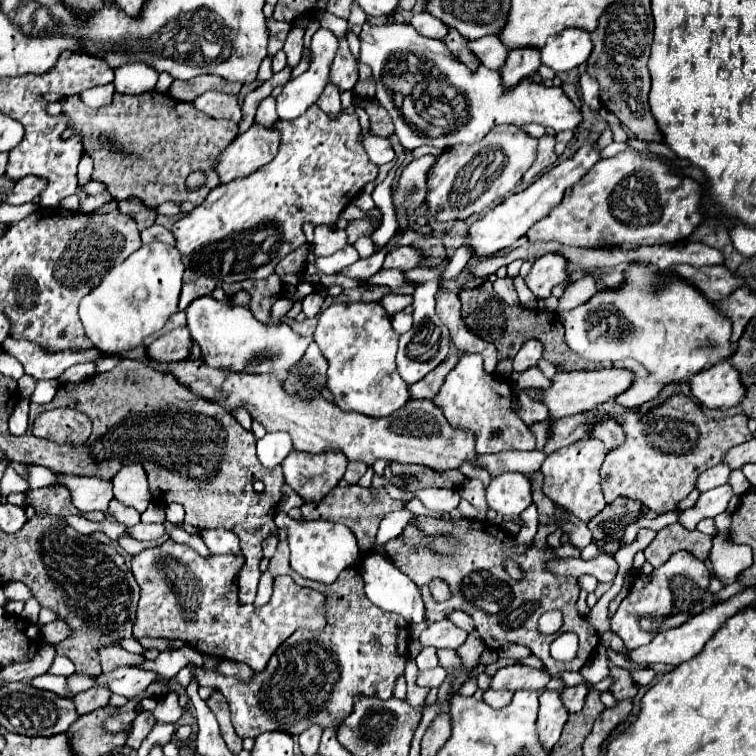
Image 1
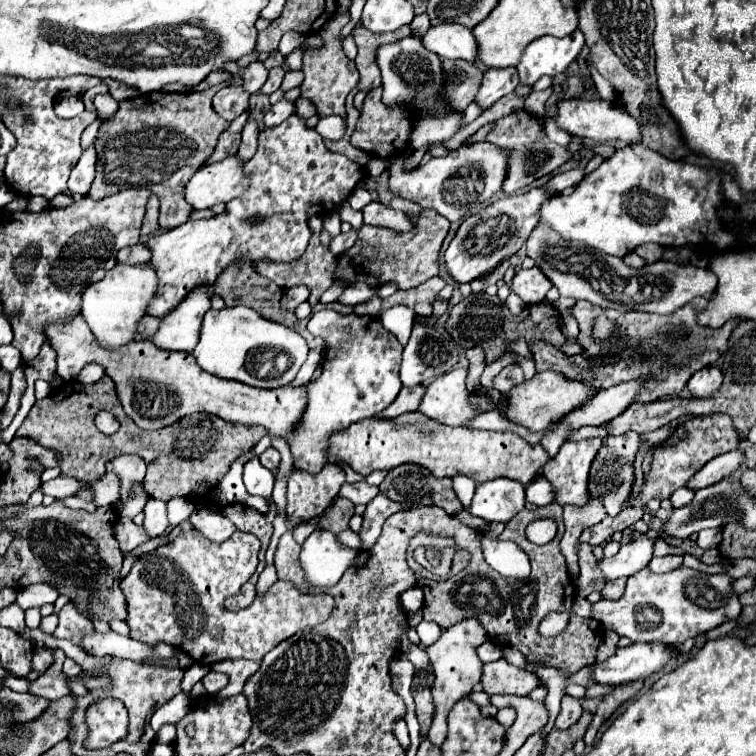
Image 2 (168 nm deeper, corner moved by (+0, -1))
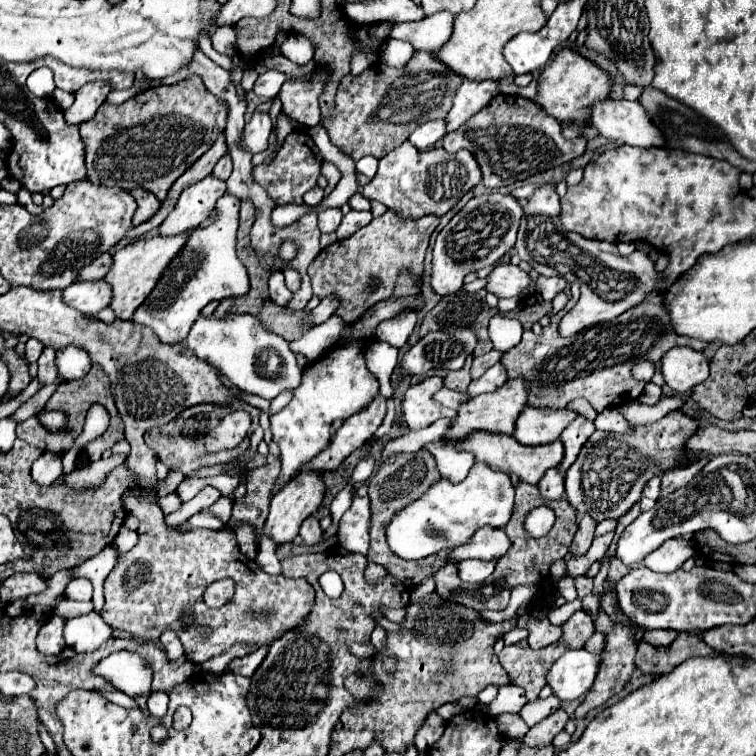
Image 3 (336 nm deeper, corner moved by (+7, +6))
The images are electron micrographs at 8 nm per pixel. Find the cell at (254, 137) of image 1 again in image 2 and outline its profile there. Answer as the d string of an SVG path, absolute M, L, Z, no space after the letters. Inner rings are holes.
M236 153L222 161L200 165L186 187L186 201L192 205L192 209L208 209L216 203L228 203L244 193L250 183L244 163L246 161L242 161Z

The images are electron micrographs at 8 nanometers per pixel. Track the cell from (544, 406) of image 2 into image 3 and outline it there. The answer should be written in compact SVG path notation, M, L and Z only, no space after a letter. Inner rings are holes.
M523 378L509 380L499 390L469 398L469 402L461 404L449 430L443 434L443 440L463 440L465 436L469 436L469 432L479 432L479 430L497 432L497 434L511 434L515 430L515 420L525 406L527 406L527 390L523 386Z

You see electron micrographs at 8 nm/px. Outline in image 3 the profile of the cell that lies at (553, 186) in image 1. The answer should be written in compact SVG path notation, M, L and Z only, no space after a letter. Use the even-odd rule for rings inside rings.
M481 194L471 198L437 234L433 248L431 288L439 296L449 296L461 290L463 278L469 272L499 262L515 244L515 234L521 220L521 206L513 196Z

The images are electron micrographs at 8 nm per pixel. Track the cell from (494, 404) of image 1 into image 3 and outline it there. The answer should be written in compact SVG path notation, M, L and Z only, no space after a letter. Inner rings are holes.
M431 376L419 384L409 386L409 390L403 396L403 418L409 430L419 430L431 426L439 418L451 418L453 410L441 406L433 400L435 392L443 388L443 380L437 376Z

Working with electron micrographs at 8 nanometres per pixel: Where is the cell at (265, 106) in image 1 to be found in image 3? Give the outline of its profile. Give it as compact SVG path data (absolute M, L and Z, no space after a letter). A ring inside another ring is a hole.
M223 156L223 158L215 164L215 168L213 168L213 176L217 176L219 180L227 180L229 174L231 174L231 170L233 170L231 158L229 158L229 156Z

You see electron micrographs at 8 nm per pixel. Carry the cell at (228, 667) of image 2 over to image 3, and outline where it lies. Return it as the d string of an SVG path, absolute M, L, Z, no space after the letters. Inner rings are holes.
M261 646L257 652L253 652L253 654L245 656L245 658L233 660L233 664L237 664L239 668L243 668L243 672L245 672L247 676L253 676L253 672L261 666L261 662L263 662L263 658L267 656L267 652L269 652L269 646Z

